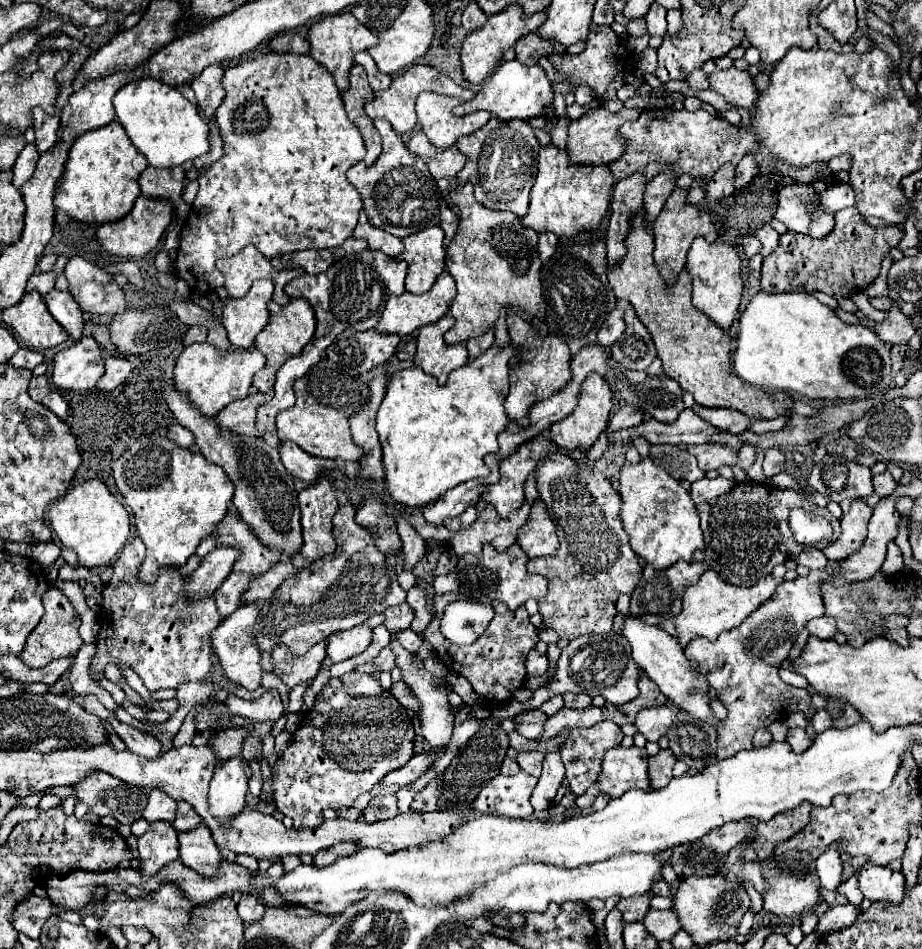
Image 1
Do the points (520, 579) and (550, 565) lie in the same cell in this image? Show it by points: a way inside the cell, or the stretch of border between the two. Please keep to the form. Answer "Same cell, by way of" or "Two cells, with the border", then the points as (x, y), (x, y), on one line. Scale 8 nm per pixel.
Two cells, with the border (529, 559), (528, 563), (526, 564), (528, 572), (531, 573), (531, 575), (537, 574), (540, 576), (545, 576), (547, 580), (547, 594), (539, 601)

